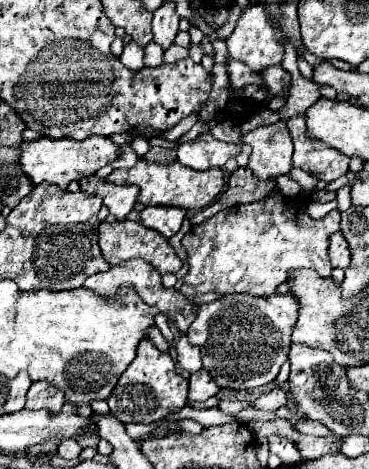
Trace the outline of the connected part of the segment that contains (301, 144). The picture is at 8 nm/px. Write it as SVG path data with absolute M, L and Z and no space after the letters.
M304 115L290 117L288 131L294 141L294 157L292 157L294 167L300 167L306 173L310 173L316 179L322 179L326 183L348 173L350 157L344 153L338 153L338 151L326 153L326 149L330 149L330 147L308 135Z

